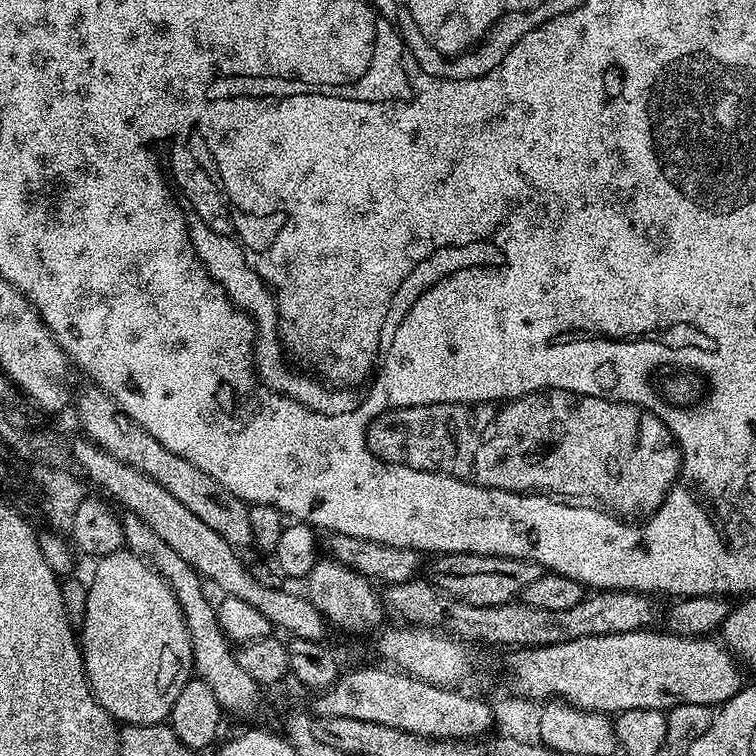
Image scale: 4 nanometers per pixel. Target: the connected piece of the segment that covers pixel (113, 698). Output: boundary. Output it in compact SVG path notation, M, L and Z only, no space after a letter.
M127 550L99 557L95 561L95 574L94 582L87 585L88 597L86 598L85 624L82 631L84 673L88 675L88 684L92 688L92 693L96 696L96 701L111 714L112 719L121 725L159 724L167 721L172 715L174 702L178 702L178 694L182 694L182 686L186 686L186 682L193 679L194 676L190 634L186 630L184 615L176 602L176 596L172 593L172 587L165 583L159 573L145 559L135 556Z

